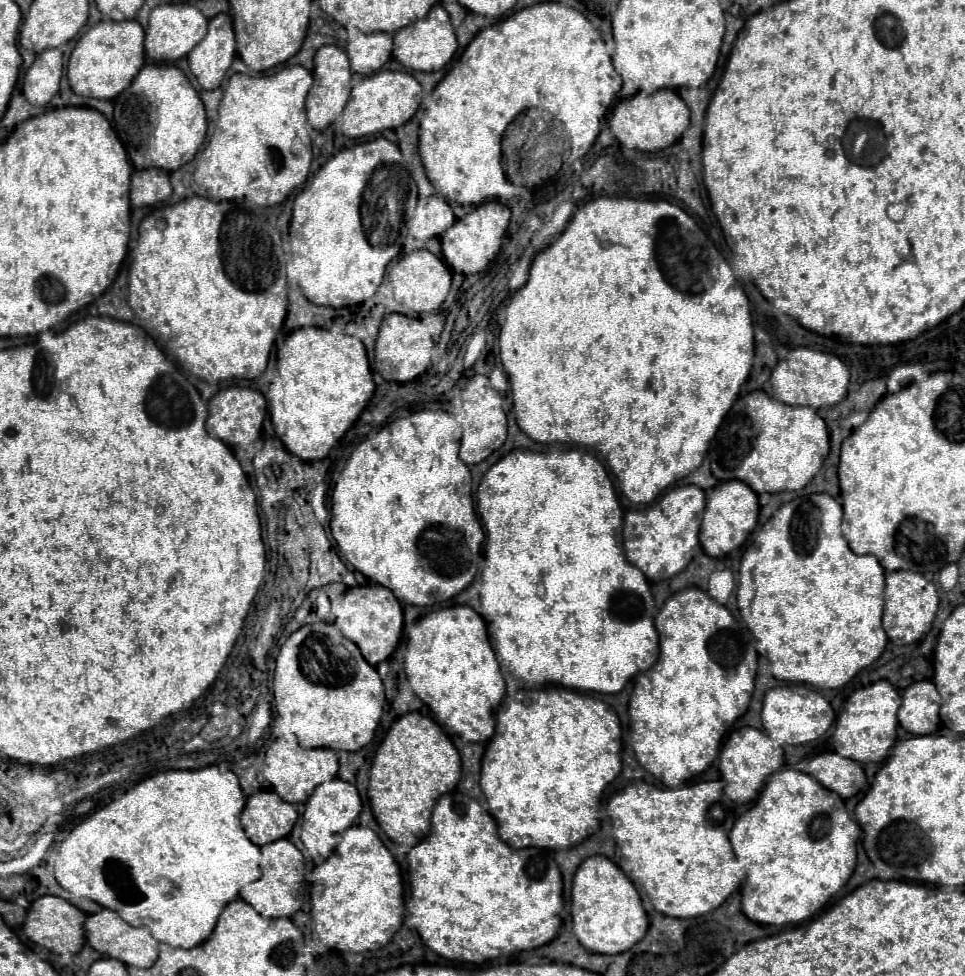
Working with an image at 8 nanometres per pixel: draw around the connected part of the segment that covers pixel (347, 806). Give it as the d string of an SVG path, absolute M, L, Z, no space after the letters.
M335 777L333 781L325 781L321 783L311 799L307 801L305 807L305 815L303 815L303 825L301 825L301 841L303 845L309 849L309 853L313 857L327 857L335 845L339 835L355 823L355 819L359 817L361 805L359 805L359 795L355 791L355 787L351 783L347 783L345 779Z

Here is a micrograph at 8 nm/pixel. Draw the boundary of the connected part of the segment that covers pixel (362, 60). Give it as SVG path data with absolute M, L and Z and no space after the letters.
M357 33L347 43L347 55L355 73L377 71L391 55L393 35L391 33Z

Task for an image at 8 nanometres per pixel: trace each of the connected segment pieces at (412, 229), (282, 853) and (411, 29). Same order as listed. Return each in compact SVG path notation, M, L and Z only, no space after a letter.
M441 195L419 197L415 217L409 221L409 235L415 239L429 239L441 235L455 221L455 213Z
M287 837L259 847L261 850L261 879L245 885L241 889L241 899L253 905L255 911L261 913L263 917L291 917L301 907L297 889L299 889L299 881L305 875L303 853Z
M441 3L433 5L433 9L423 17L421 21L415 21L413 25L407 25L405 29L399 29L395 33L395 57L409 69L417 71L437 71L441 69L455 53L457 49L457 37L451 25L449 13L443 9Z

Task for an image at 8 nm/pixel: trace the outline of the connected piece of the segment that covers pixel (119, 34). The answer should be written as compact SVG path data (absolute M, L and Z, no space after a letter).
M109 17L97 21L73 47L69 65L67 65L67 77L71 83L71 89L79 95L87 97L105 97L111 99L117 93L121 93L139 73L143 59L145 59L145 47L143 47L145 31L139 21L109 21Z

